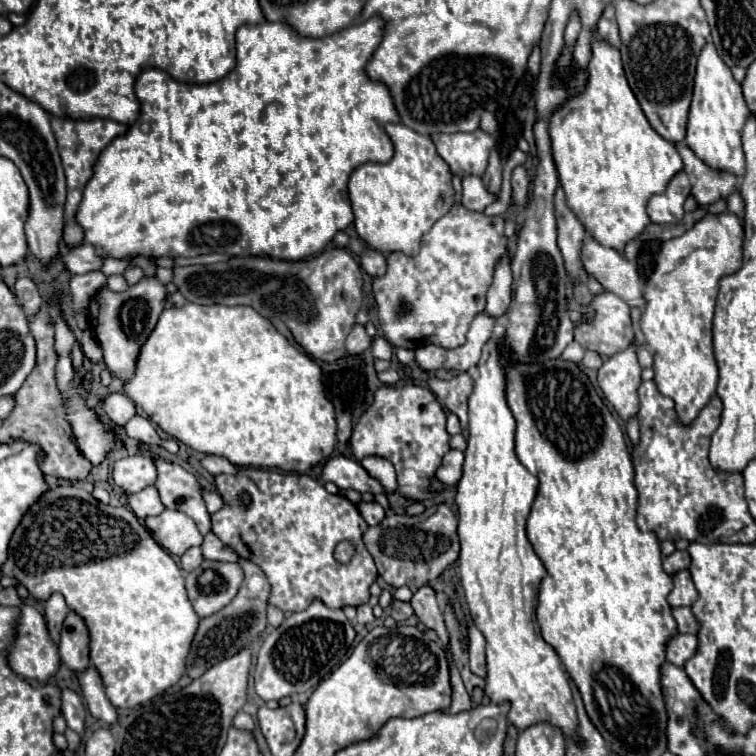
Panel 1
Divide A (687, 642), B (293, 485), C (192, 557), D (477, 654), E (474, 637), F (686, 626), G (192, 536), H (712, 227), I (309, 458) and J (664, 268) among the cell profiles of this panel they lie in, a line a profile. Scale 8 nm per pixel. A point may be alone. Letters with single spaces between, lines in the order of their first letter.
A
B
C
D E
F
G
H J
I

